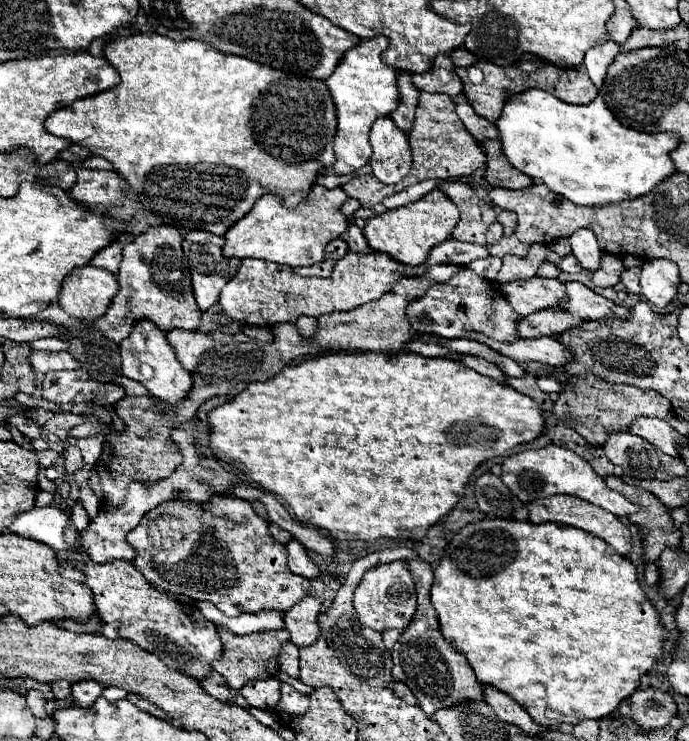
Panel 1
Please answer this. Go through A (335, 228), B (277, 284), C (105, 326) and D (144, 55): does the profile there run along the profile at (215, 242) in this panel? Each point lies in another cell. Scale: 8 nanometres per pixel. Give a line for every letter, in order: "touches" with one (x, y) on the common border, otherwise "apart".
A: touches (224, 254)
B: touches (228, 280)
C: touches (190, 274)
D: touches (204, 231)

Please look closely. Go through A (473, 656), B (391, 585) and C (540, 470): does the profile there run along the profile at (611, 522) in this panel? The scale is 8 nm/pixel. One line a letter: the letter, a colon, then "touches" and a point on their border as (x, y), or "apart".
A: touches (584, 531)
B: apart
C: touches (576, 497)

